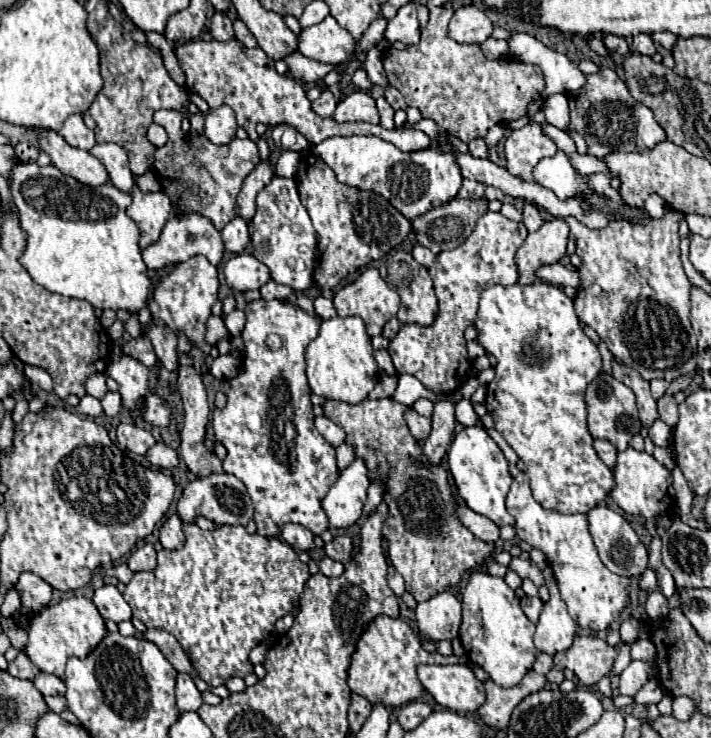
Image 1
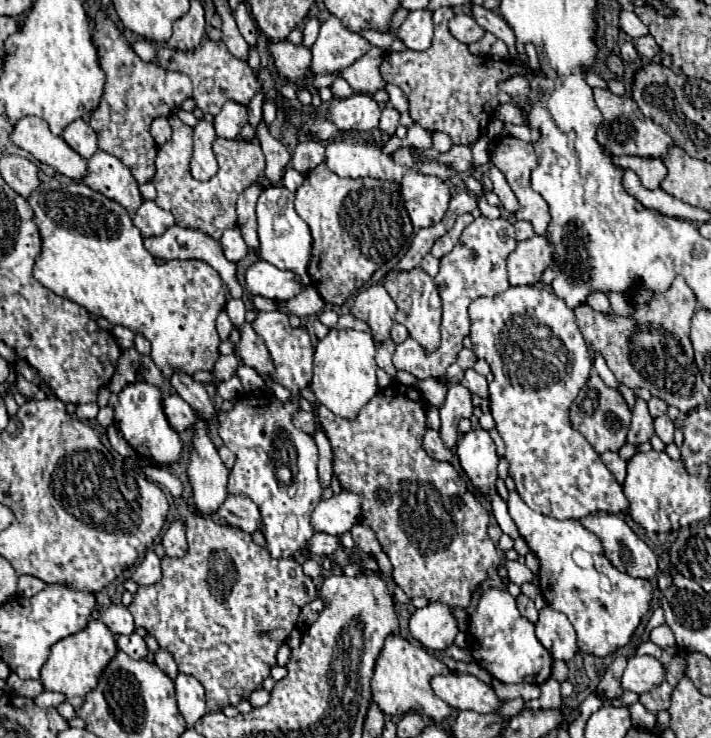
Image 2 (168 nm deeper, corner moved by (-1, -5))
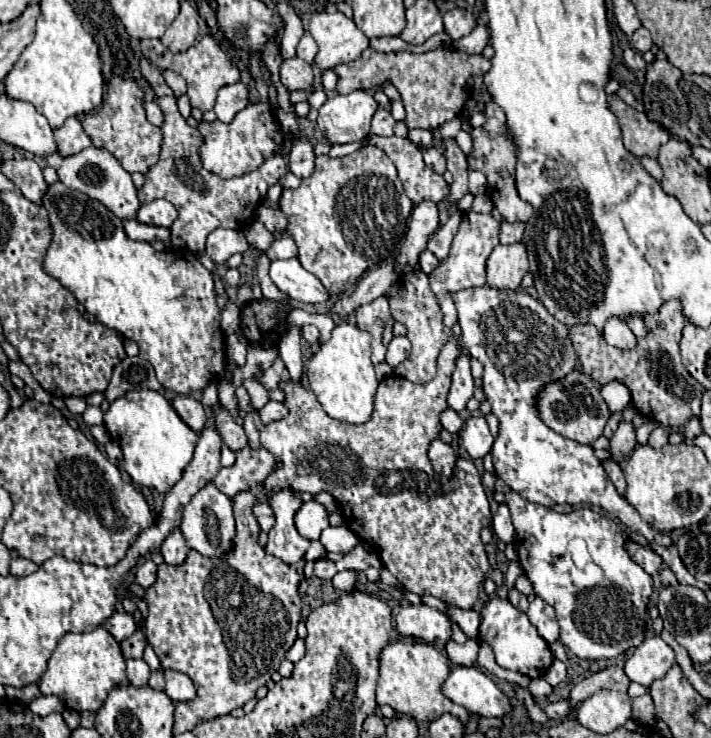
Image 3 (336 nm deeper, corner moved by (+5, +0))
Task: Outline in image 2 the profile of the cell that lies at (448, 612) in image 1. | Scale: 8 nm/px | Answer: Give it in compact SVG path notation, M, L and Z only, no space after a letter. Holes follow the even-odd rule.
M429 603L411 615L409 633L423 647L445 651L459 633L459 621L453 613L453 607L445 603Z

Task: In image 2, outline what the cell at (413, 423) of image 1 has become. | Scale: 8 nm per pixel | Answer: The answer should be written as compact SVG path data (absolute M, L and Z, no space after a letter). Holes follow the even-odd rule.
M425 429L423 449L427 451L429 457L433 457L437 461L451 461L451 451L447 447L443 447L443 441L439 439L439 433L433 431L433 429Z

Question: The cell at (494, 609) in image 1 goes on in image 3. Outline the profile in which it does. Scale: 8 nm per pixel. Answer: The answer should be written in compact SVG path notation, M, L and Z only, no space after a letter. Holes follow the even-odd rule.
M491 598L481 610L481 618L483 620L479 626L479 638L487 640L493 646L499 666L521 672L529 678L545 676L545 672L553 664L553 654L549 650L549 644L539 636L537 628L529 622L525 612L519 612L515 606L511 606L509 600Z

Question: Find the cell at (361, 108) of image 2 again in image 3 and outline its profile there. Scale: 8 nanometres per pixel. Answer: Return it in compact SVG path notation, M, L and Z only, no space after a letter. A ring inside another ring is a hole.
M355 90L347 96L331 96L321 108L317 126L331 144L359 142L367 138L377 102L371 94Z

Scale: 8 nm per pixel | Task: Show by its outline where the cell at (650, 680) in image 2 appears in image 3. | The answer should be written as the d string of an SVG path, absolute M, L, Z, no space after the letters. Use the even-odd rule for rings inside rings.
M649 634L633 656L625 662L625 674L631 682L651 686L651 682L663 678L675 664L675 652L659 636Z

